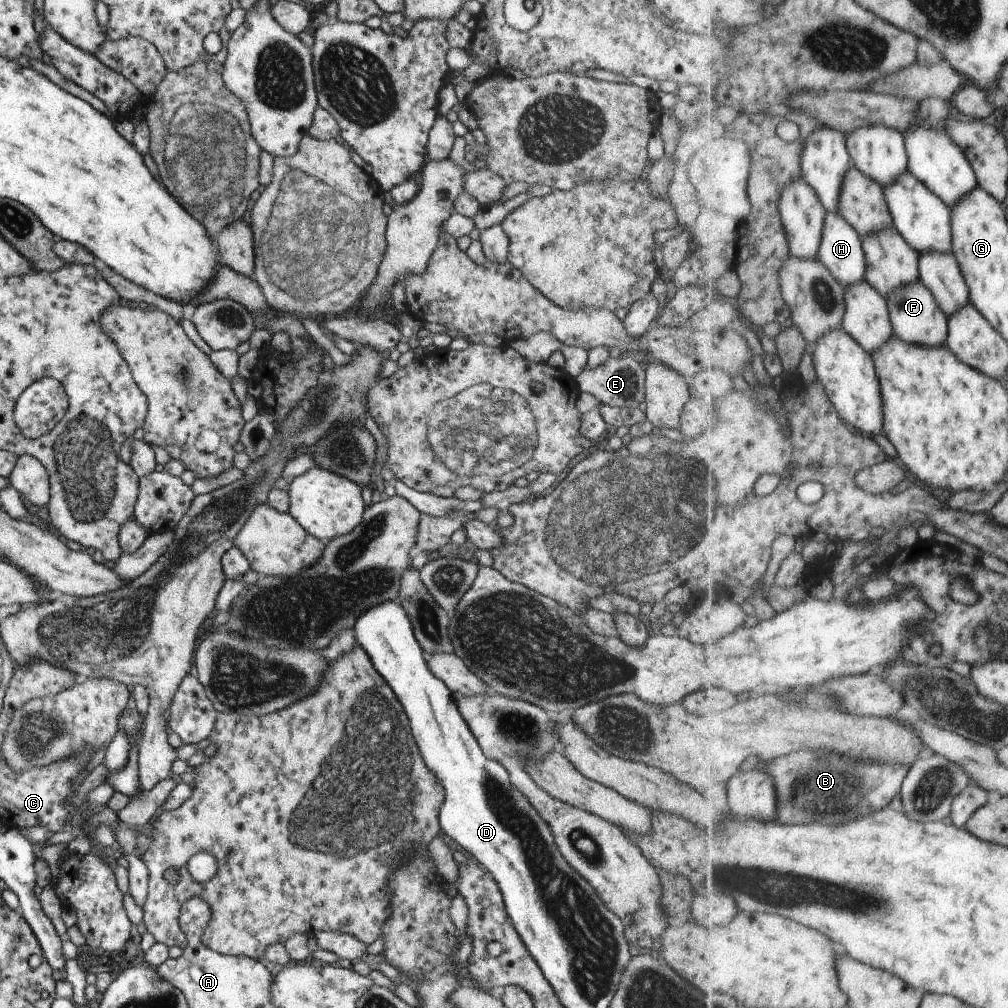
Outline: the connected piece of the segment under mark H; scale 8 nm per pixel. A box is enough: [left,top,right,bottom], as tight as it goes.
[819,211,868,287]

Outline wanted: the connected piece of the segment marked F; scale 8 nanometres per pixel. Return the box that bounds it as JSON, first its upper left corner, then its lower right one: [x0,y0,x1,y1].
[887,280,949,348]

